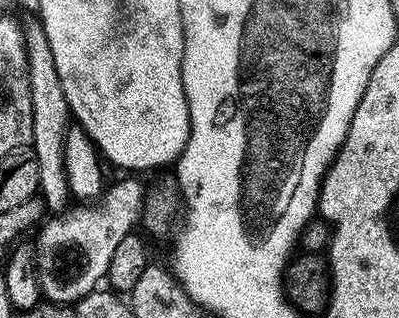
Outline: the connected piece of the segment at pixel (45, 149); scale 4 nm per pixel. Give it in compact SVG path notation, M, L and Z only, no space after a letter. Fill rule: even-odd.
M41 21L26 22L26 59L28 60L28 84L32 96L32 149L38 167L40 180L38 194L46 204L47 211L62 212L71 205L72 195L68 186L68 176L64 168L64 140L72 122L68 100L64 88L60 88L60 76L56 76L56 60L52 60L52 48L48 48L48 36ZM54 210L54 211L53 211Z

